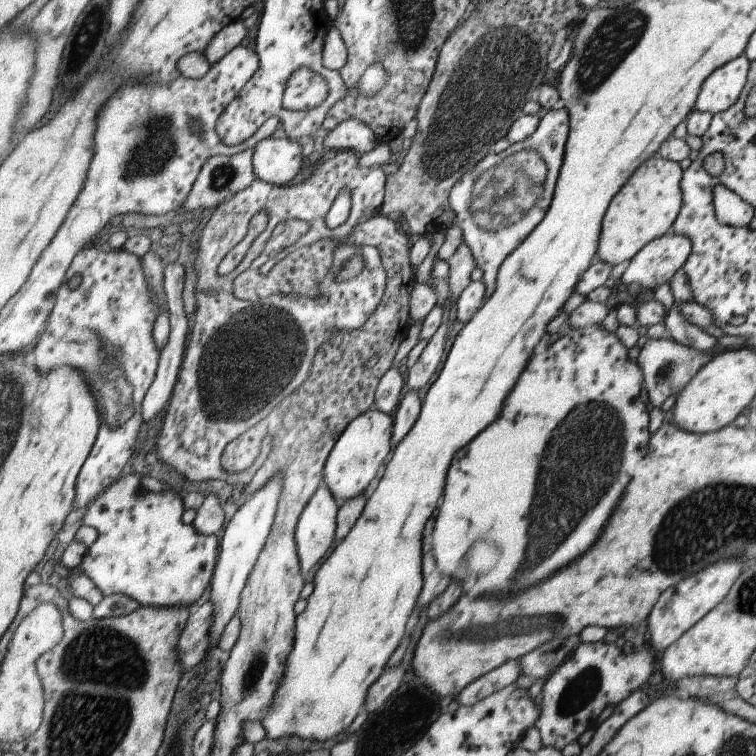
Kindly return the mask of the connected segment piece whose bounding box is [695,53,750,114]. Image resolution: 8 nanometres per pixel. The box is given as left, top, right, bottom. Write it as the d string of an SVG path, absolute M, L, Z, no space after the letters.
M741 53L721 69L711 73L702 86L695 108L713 114L731 108L739 100L749 63L750 60Z

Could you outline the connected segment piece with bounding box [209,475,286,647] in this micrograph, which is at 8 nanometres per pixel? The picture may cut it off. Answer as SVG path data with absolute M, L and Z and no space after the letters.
M279 475L273 481L263 485L259 492L247 497L224 530L211 584L211 598L209 598L216 604L216 617L212 629L214 644L212 647L219 646L218 642L222 637L222 632L240 608L243 589L246 587L248 578L256 567L261 551L272 533L285 478L285 475Z

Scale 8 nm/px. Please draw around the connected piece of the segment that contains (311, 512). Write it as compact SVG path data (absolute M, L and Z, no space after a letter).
M323 482L303 511L297 530L302 573L309 574L331 550L338 528L340 505L328 484Z

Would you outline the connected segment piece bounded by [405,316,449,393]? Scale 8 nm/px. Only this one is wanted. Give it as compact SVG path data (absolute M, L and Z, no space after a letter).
M445 320L441 328L432 336L427 348L422 352L417 364L409 368L406 376L407 389L421 392L427 384L431 384L431 378L439 372L439 366L445 356L445 336L449 330L449 320Z

